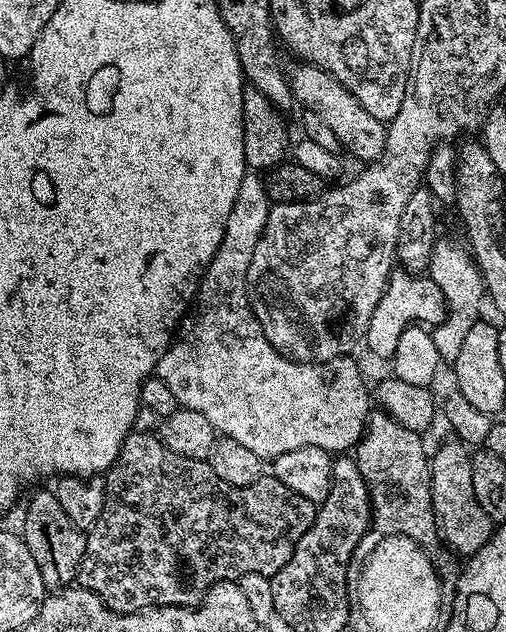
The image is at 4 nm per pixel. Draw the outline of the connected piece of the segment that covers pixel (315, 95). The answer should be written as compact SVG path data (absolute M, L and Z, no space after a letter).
M297 65L294 71L288 72L289 84L293 90L294 100L298 104L302 103L308 114L319 117L331 133L335 133L337 142L342 152L350 151L357 159L362 159L362 164L368 165L381 158L385 151L385 142L387 141L387 127L381 119L371 117L359 101L346 89L331 73L327 73L318 67L308 65Z

